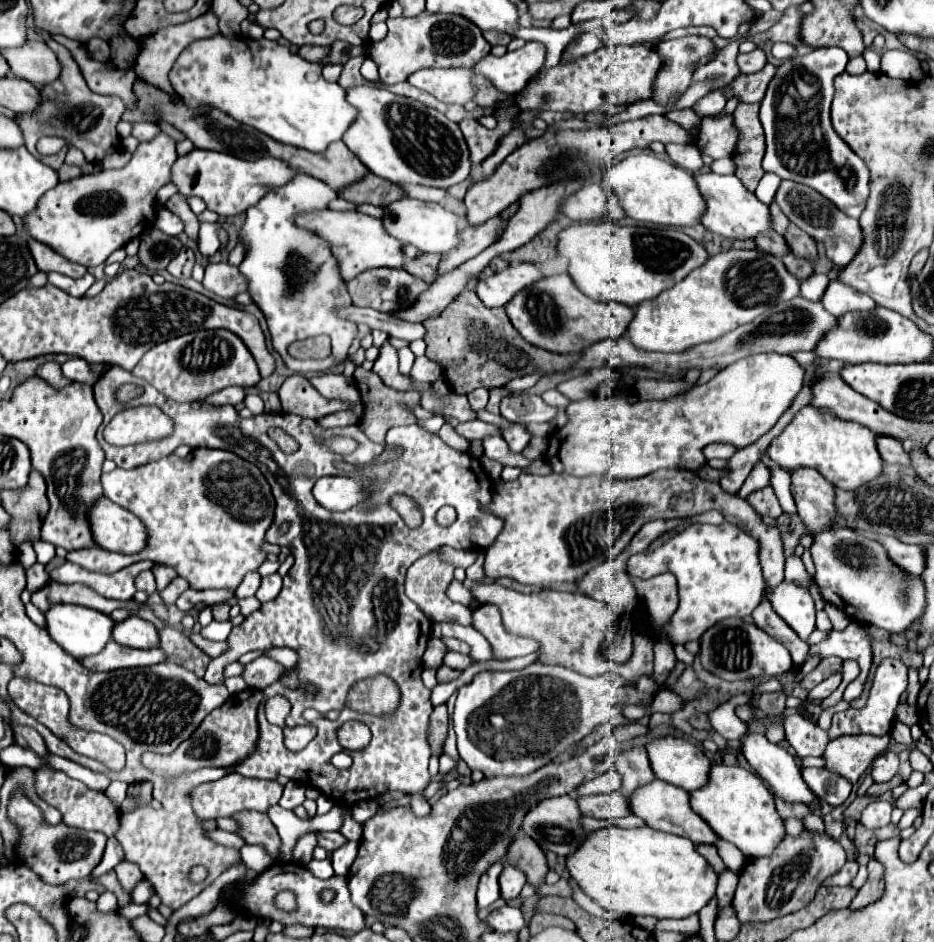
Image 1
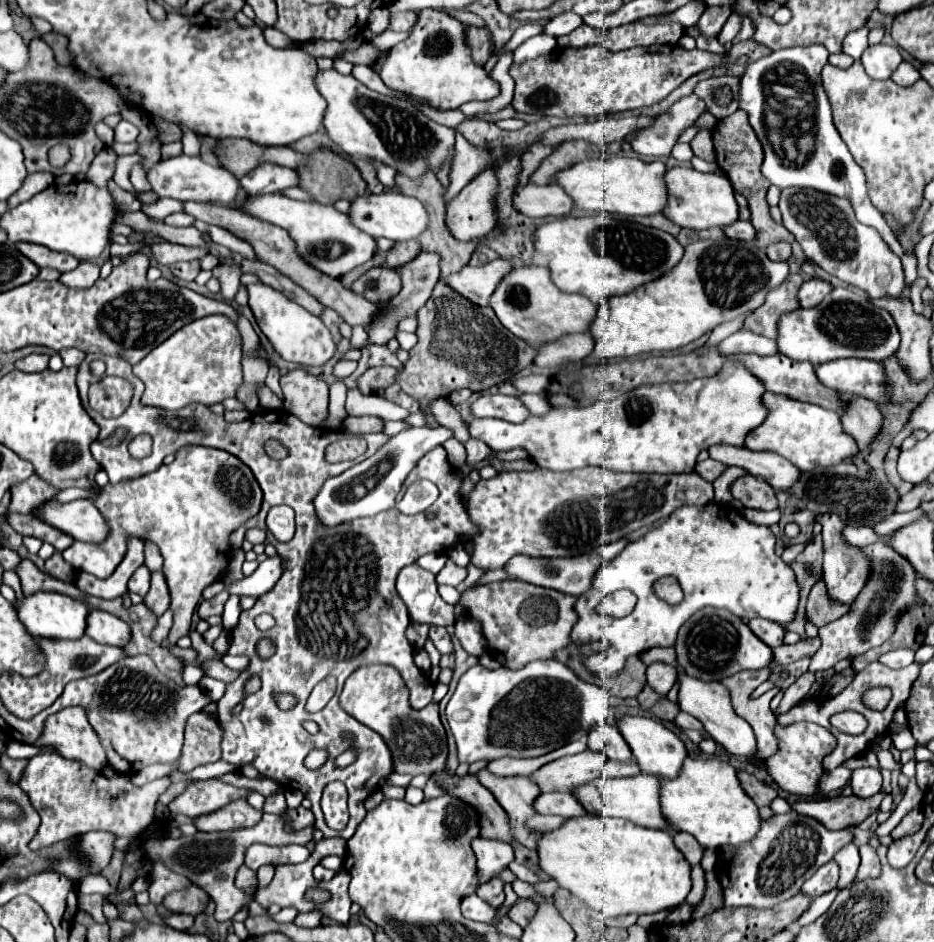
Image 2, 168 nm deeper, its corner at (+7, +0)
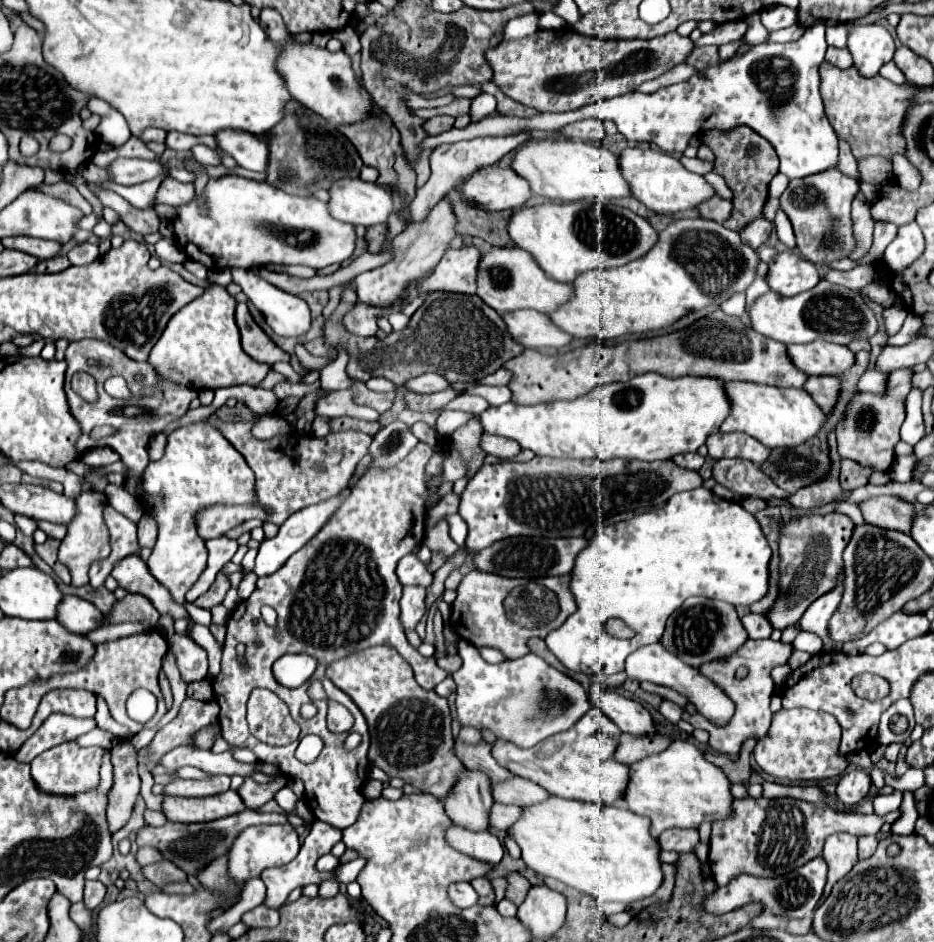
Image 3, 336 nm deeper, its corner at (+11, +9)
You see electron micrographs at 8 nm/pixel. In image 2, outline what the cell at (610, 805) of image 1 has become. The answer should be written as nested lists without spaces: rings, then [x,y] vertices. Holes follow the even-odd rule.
[[[553,791],[553,793],[541,793],[535,801],[535,809],[541,815],[561,815],[561,817],[583,817],[587,815],[585,807],[577,801],[577,797],[571,791]]]

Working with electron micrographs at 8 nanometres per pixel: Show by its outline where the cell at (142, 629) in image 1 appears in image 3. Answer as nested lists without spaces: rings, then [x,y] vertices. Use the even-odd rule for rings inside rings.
[[[65,596],[61,606],[57,606],[57,622],[61,622],[61,626],[73,634],[85,634],[101,626],[101,618],[101,610],[97,610],[87,600],[81,600],[79,596]]]

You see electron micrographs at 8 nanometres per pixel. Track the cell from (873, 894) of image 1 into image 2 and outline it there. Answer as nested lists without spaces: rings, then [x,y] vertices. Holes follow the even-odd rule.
[[[863,845],[859,847],[859,854],[861,862],[859,871],[855,875],[855,883],[867,881],[867,879],[875,879],[877,875],[881,875],[881,863],[876,849],[871,847],[871,845]]]

